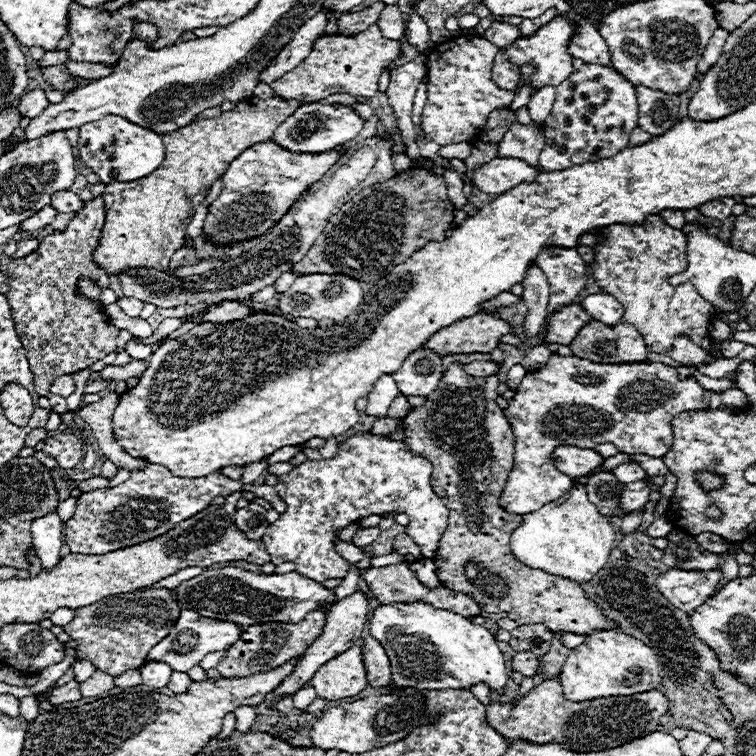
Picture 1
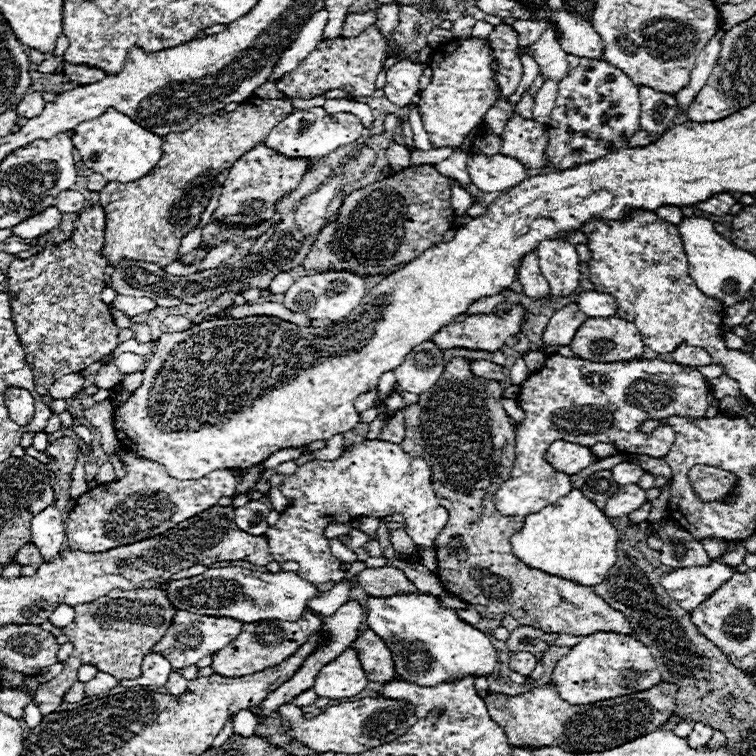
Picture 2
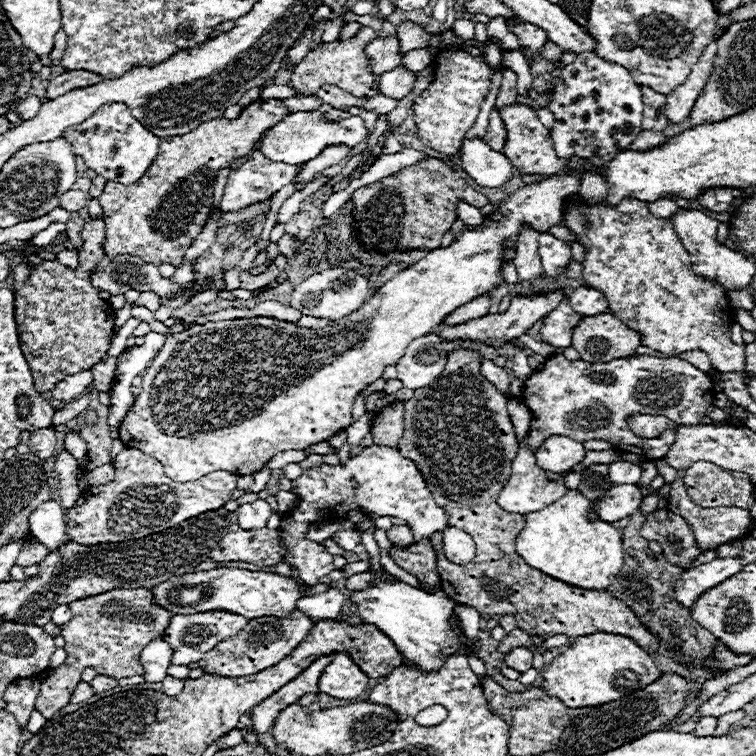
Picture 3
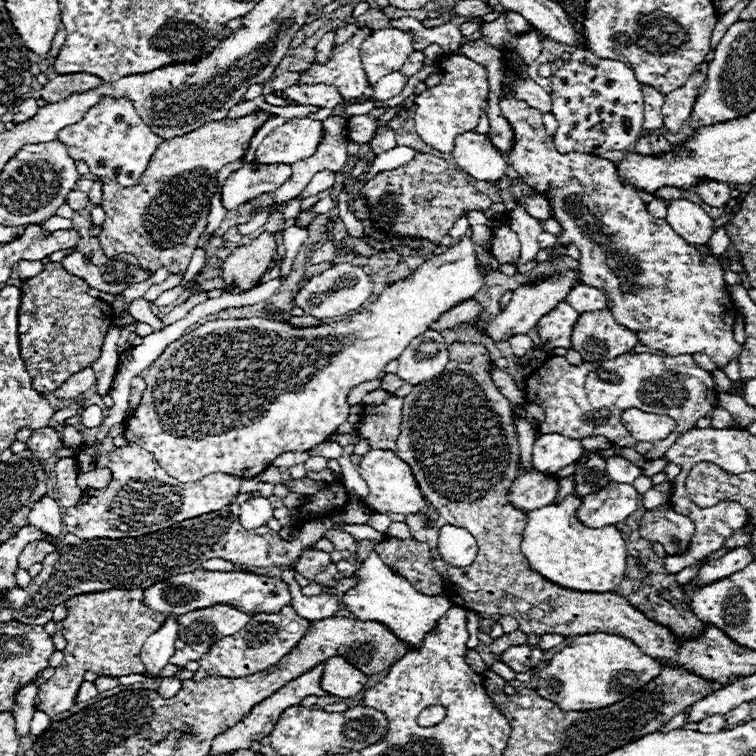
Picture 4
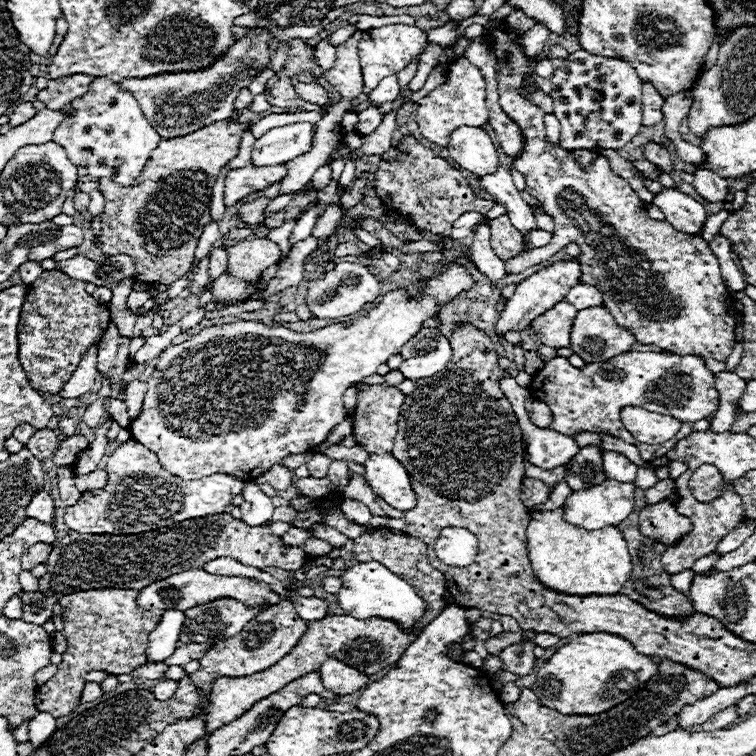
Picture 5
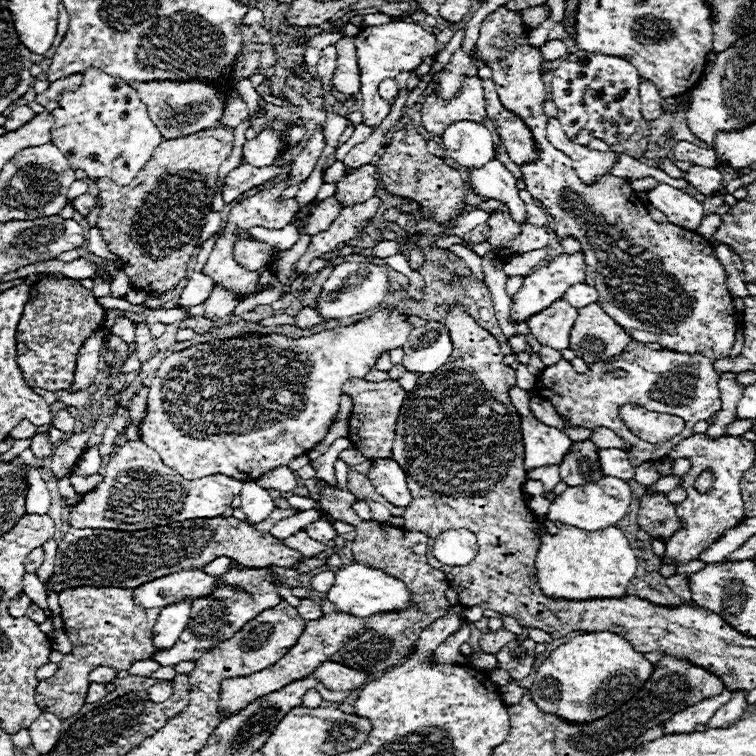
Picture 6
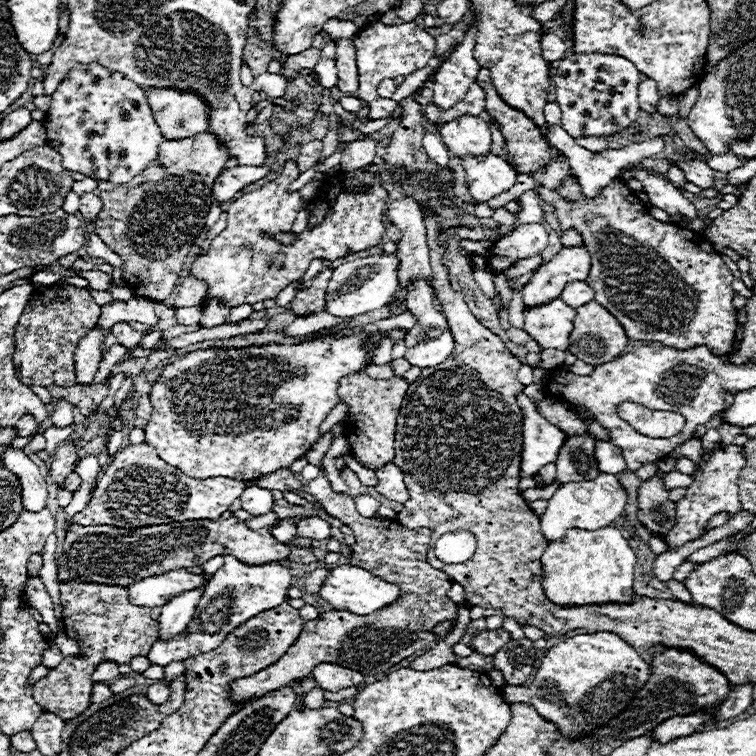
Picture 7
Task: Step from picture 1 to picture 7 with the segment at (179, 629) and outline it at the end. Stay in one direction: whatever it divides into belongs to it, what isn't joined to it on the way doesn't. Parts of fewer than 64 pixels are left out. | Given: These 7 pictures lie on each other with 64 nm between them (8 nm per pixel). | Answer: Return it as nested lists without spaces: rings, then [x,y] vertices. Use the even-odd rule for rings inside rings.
[[[230,554],[224,556],[224,566],[216,574],[212,574],[204,590],[204,598],[196,606],[196,614],[188,624],[190,636],[186,638],[180,634],[170,640],[156,640],[148,652],[148,660],[156,666],[166,666],[168,662],[180,662],[194,654],[214,650],[226,638],[228,630],[234,630],[236,626],[240,626],[242,622],[264,610],[280,606],[288,598],[286,592],[290,588],[290,580],[292,580],[290,568],[282,566],[280,562],[252,566],[240,562],[238,558],[232,558]]]

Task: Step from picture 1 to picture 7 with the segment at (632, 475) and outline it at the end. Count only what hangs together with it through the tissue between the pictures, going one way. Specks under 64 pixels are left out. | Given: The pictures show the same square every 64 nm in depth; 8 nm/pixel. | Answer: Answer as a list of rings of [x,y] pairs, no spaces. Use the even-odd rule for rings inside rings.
[[[596,440],[594,454],[596,454],[596,462],[598,462],[598,470],[600,472],[618,474],[618,472],[622,472],[626,468],[626,462],[624,462],[620,450],[614,444],[610,444],[610,442]]]

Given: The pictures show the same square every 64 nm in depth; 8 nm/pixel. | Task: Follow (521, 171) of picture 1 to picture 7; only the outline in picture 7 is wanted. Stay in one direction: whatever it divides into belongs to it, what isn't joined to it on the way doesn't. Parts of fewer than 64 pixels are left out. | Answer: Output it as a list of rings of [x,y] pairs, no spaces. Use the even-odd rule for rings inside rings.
[[[460,116],[440,126],[442,142],[452,154],[462,158],[464,154],[486,154],[490,150],[490,130],[480,116]]]

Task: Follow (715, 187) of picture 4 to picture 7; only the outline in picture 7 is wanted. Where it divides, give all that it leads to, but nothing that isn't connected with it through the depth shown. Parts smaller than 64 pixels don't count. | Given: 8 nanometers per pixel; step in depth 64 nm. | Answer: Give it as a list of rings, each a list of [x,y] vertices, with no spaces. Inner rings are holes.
[[[694,156],[676,160],[676,162],[672,162],[672,164],[678,166],[678,168],[686,174],[686,180],[688,180],[688,182],[700,186],[702,190],[712,188],[712,184],[714,184],[714,170],[712,170],[708,164],[696,160]]]

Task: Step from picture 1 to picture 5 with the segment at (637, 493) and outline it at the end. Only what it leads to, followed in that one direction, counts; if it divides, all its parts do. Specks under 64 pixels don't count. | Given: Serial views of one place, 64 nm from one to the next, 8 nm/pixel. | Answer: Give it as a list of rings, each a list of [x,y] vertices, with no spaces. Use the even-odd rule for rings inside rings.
[[[604,480],[598,486],[590,486],[584,490],[572,490],[562,504],[564,520],[588,530],[600,530],[606,526],[618,526],[634,508],[634,484],[618,482],[618,480]]]

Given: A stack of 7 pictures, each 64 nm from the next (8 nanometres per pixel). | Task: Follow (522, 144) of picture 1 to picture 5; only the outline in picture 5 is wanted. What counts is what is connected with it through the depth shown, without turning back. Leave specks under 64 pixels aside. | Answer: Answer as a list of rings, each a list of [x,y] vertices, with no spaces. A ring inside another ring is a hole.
[[[506,18],[490,20],[484,26],[484,34],[482,34],[484,44],[496,56],[496,80],[498,80],[500,106],[504,108],[504,112],[510,114],[510,118],[516,118],[524,134],[528,134],[528,146],[524,148],[524,154],[520,154],[520,158],[512,162],[512,166],[526,178],[526,192],[532,194],[542,204],[542,210],[548,216],[552,216],[554,236],[546,248],[528,250],[504,262],[506,274],[520,274],[530,266],[536,266],[548,260],[558,250],[562,250],[568,242],[576,242],[580,246],[582,282],[590,286],[600,286],[602,300],[604,300],[602,306],[614,316],[616,324],[632,332],[640,344],[654,344],[666,352],[674,352],[682,356],[694,354],[694,356],[726,362],[726,358],[730,356],[736,344],[736,336],[734,336],[736,306],[734,306],[732,294],[724,284],[724,278],[720,274],[720,264],[714,252],[710,250],[708,242],[700,236],[690,236],[676,230],[666,220],[664,222],[652,220],[648,216],[646,204],[638,198],[638,194],[630,188],[630,184],[624,178],[612,174],[610,164],[604,156],[600,156],[586,172],[582,172],[570,152],[564,152],[562,148],[556,148],[554,144],[548,142],[544,134],[544,112],[524,96],[524,84],[536,86],[532,76],[536,68],[536,58],[524,54],[522,46],[518,44],[518,38],[520,36],[514,30],[506,28]]]

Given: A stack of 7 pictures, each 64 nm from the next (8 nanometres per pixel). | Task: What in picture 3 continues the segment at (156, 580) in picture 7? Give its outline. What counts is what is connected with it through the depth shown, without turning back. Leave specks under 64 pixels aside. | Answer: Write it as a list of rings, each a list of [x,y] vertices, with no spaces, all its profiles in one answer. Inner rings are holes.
[[[214,568],[208,572],[180,574],[152,588],[158,606],[164,606],[172,614],[194,614],[204,610],[228,610],[232,614],[244,614],[248,620],[260,616],[286,618],[296,610],[296,602],[306,596],[306,586],[298,586],[296,578],[270,574],[270,572],[250,572],[240,568]]]

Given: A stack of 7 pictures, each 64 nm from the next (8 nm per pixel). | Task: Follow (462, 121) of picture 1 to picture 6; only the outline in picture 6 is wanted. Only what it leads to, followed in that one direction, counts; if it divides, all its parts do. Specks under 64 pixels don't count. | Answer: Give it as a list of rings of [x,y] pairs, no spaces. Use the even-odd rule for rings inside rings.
[[[478,76],[468,78],[464,82],[460,94],[450,102],[442,102],[436,94],[430,94],[424,100],[420,114],[422,114],[422,126],[434,138],[440,138],[442,132],[452,122],[458,122],[458,120],[482,122],[486,118],[482,80]]]

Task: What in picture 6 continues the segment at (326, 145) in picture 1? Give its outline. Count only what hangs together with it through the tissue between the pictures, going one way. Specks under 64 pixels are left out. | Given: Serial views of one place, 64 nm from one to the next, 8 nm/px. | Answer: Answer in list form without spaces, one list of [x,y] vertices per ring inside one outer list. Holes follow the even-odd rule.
[[[390,22],[382,26],[368,26],[362,28],[360,34],[354,38],[358,50],[358,68],[360,68],[360,94],[364,96],[364,104],[360,112],[364,114],[364,124],[380,124],[390,114],[390,102],[376,94],[380,78],[394,78],[402,72],[416,70],[424,58],[434,56],[438,52],[438,44],[434,34],[426,32],[422,26],[414,22]],[[288,128],[284,131],[268,129],[254,140],[246,140],[242,146],[242,160],[252,166],[270,166],[275,158],[296,147],[296,142],[306,134],[304,128]]]

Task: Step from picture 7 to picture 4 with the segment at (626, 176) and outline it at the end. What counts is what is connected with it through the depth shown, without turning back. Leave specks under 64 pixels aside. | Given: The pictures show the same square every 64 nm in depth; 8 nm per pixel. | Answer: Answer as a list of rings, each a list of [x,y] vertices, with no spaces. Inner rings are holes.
[[[686,198],[664,200],[664,202],[668,204],[666,222],[676,230],[676,234],[686,238],[686,242],[706,246],[710,236],[716,232],[716,228],[720,228],[724,224],[722,218],[712,220],[698,204],[690,202]]]

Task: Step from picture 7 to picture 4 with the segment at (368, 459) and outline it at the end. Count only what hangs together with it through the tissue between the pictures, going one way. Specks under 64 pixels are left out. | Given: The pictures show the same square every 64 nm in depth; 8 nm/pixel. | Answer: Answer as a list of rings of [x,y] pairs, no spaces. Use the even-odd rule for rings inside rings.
[[[390,394],[384,404],[378,404],[378,406],[372,404],[362,408],[358,432],[362,440],[368,440],[372,450],[394,450],[398,434],[400,434],[400,422],[402,422],[402,398]]]

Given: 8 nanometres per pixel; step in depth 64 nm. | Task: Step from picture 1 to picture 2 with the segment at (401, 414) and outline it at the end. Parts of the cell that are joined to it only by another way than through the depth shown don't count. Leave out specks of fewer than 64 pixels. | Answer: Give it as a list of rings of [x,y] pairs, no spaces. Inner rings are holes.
[[[399,392],[393,393],[386,401],[387,415],[392,415],[398,410],[404,409],[406,404]]]

